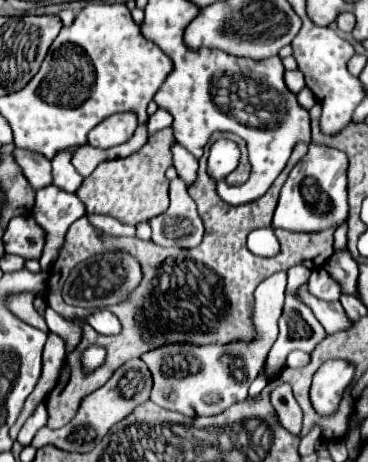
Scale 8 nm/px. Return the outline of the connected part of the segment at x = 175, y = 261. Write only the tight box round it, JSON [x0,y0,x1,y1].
[47,144,333,428]

